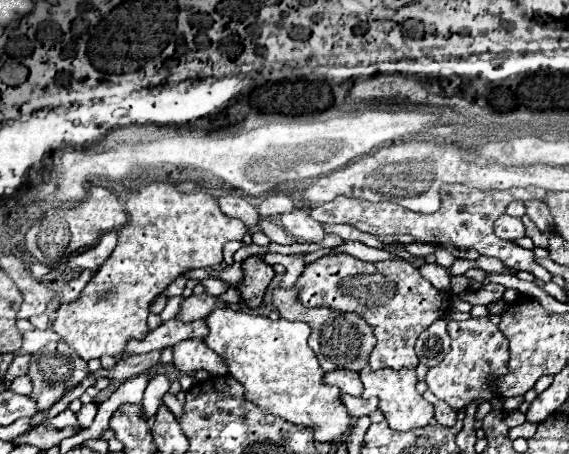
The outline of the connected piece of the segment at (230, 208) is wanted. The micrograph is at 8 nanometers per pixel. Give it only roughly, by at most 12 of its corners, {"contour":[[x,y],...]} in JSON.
{"contour":[[221,196],[225,216],[257,226],[257,210],[243,196]]}

